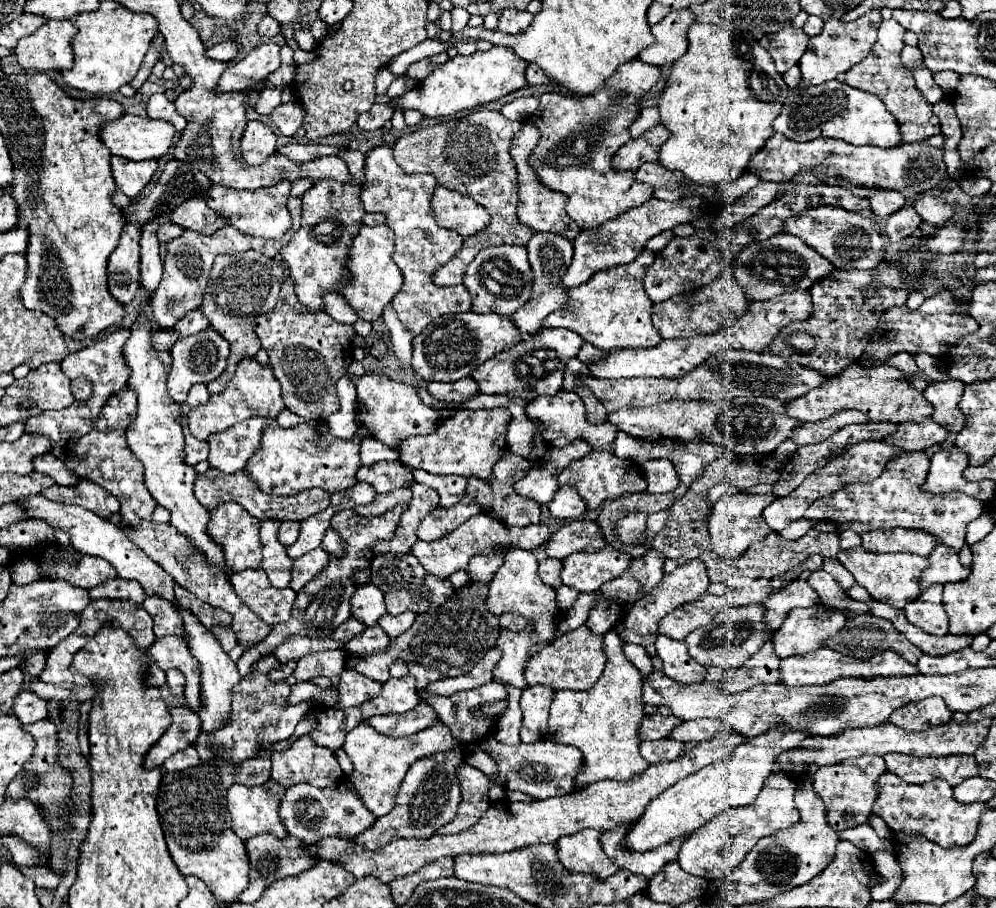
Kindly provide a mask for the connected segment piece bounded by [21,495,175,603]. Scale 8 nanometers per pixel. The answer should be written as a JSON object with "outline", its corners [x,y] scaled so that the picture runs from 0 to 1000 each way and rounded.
{"outline":[[[41,545],[29,547],[29,550],[21,552],[21,554],[29,563],[27,569],[31,569],[31,572],[45,572],[51,580],[67,585],[69,591],[71,591],[71,600],[77,607],[109,618],[117,627],[119,635],[140,640],[148,655],[160,655],[160,657],[166,657],[166,660],[170,660],[170,662],[176,664],[176,657],[174,657],[174,644],[176,644],[176,640],[174,640],[174,635],[168,633],[156,618],[152,618],[138,600],[134,600],[130,596],[130,591],[123,587],[123,583],[119,583],[119,578],[113,578],[107,572],[103,574],[103,569],[97,569],[95,565],[91,565],[91,563],[87,563],[83,558],[55,554],[55,552],[49,552],[49,550],[41,547]]]}

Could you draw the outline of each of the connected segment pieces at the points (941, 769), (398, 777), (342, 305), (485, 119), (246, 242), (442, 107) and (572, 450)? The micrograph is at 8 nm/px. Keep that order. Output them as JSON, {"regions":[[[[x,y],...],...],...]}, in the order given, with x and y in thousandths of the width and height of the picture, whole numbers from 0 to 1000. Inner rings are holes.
{"regions":[[[[893,829],[889,831],[891,847],[899,854],[903,854],[911,862],[931,862],[939,856],[949,858],[953,865],[963,865],[973,856],[979,856],[983,851],[983,845],[979,843],[979,834],[911,834],[905,829]]],[[[443,794],[409,812],[385,812],[385,807],[377,807],[372,798],[360,796],[352,807],[348,807],[344,820],[344,827],[354,840],[354,849],[352,854],[346,854],[346,862],[360,873],[360,880],[364,882],[364,887],[368,887],[368,891],[372,891],[372,895],[377,895],[377,900],[383,900],[393,893],[401,862],[419,836],[441,827],[451,827],[455,823],[457,816],[453,812],[453,805]]],[[[328,323],[326,325],[326,345],[332,347],[338,356],[346,356],[346,358],[354,358],[360,351],[356,340],[340,323],[332,323],[332,325]]],[[[479,120],[463,129],[449,129],[441,138],[431,138],[415,146],[407,146],[395,160],[395,173],[407,191],[433,191],[441,204],[461,210],[483,224],[493,237],[491,252],[465,265],[463,276],[445,296],[439,296],[435,309],[439,314],[461,314],[475,283],[491,270],[529,270],[535,254],[519,241],[519,191],[511,171],[511,160],[521,146],[523,135],[505,129],[501,122]]],[[[292,217],[288,221],[288,230],[294,239],[294,250],[282,261],[282,263],[258,263],[258,261],[250,261],[246,257],[242,257],[236,250],[224,250],[212,259],[204,259],[204,257],[196,257],[196,254],[184,254],[182,261],[174,263],[168,268],[168,281],[166,281],[166,296],[164,296],[164,307],[160,312],[160,316],[154,320],[152,325],[152,343],[154,343],[154,351],[162,362],[174,362],[176,356],[188,347],[194,340],[200,340],[202,331],[204,331],[204,318],[208,316],[210,309],[210,298],[214,292],[214,285],[218,281],[238,281],[244,276],[260,276],[264,281],[276,283],[280,279],[282,272],[286,272],[294,257],[300,250],[300,239],[302,239],[302,219]]],[[[495,52],[491,56],[477,56],[475,61],[459,61],[451,65],[445,72],[439,72],[437,78],[433,78],[417,98],[395,107],[393,118],[399,122],[409,122],[417,120],[425,129],[431,131],[443,131],[455,124],[461,124],[465,120],[475,120],[483,118],[487,113],[499,111],[507,107],[513,100],[529,96],[527,89],[527,74],[529,69],[521,63],[511,52]]],[[[577,483],[569,492],[551,492],[547,503],[543,503],[531,519],[529,523],[515,534],[517,543],[529,550],[539,552],[543,558],[549,556],[555,545],[559,543],[559,523],[567,517],[577,506],[587,503],[593,497],[593,492],[585,483]]]]}

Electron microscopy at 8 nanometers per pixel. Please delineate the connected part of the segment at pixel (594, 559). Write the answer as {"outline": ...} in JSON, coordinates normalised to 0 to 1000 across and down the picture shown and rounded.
{"outline":[[[607,596],[605,605],[597,609],[575,609],[573,613],[567,613],[563,638],[565,644],[577,646],[581,653],[593,653],[605,642],[623,635],[632,627],[634,616],[632,609],[617,605]]]}

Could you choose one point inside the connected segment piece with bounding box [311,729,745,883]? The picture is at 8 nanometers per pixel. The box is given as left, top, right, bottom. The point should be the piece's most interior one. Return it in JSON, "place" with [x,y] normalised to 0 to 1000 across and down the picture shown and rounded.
{"place":[507,910]}

